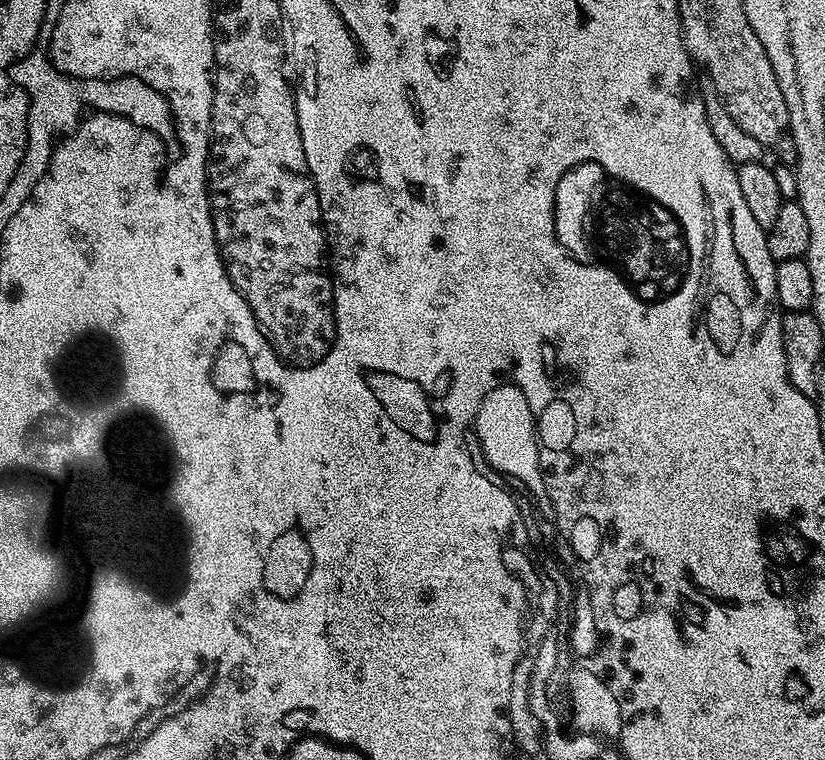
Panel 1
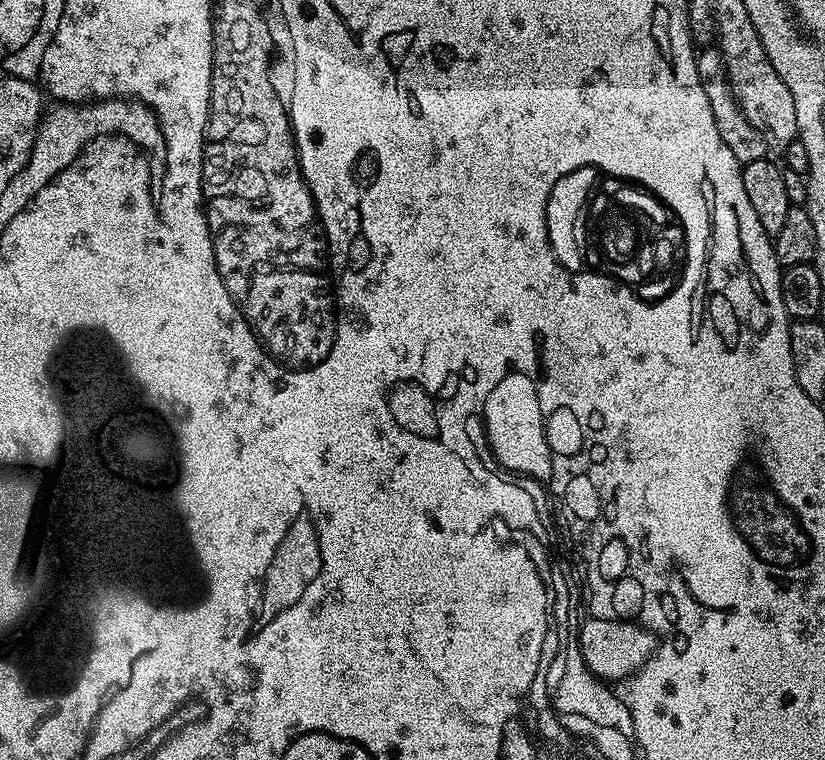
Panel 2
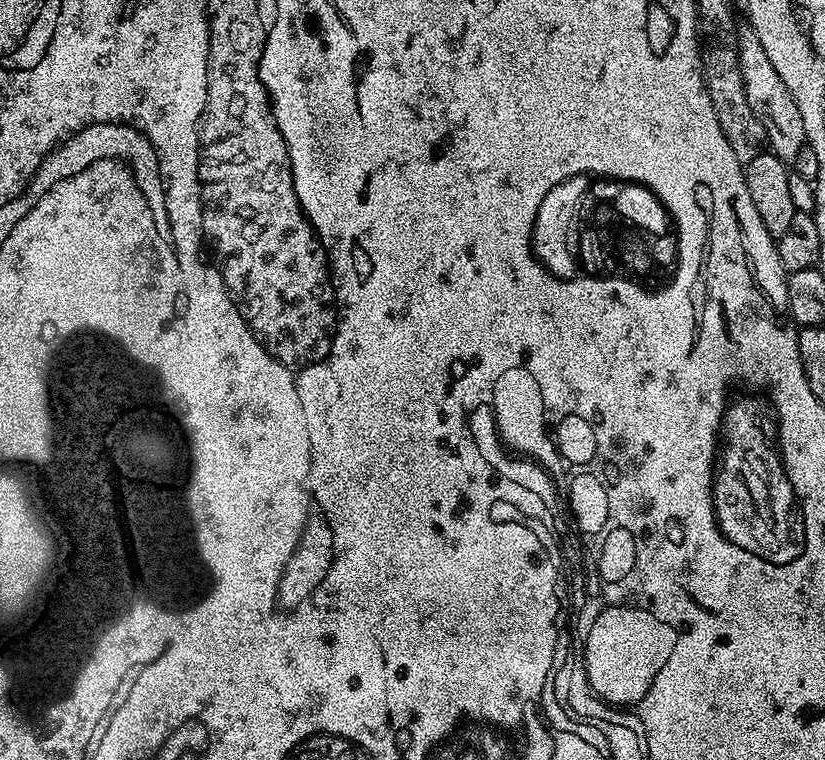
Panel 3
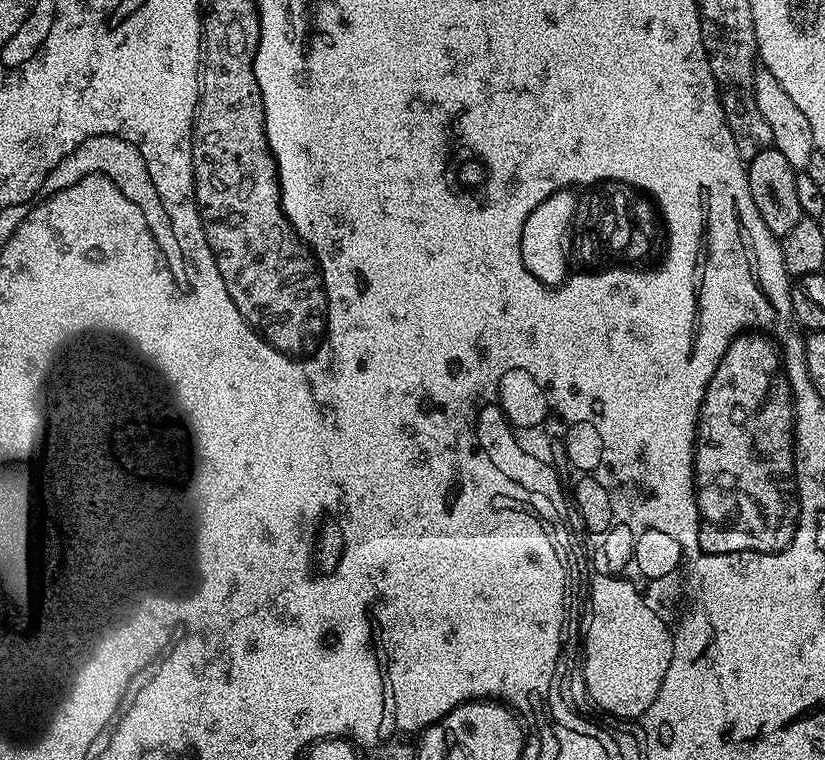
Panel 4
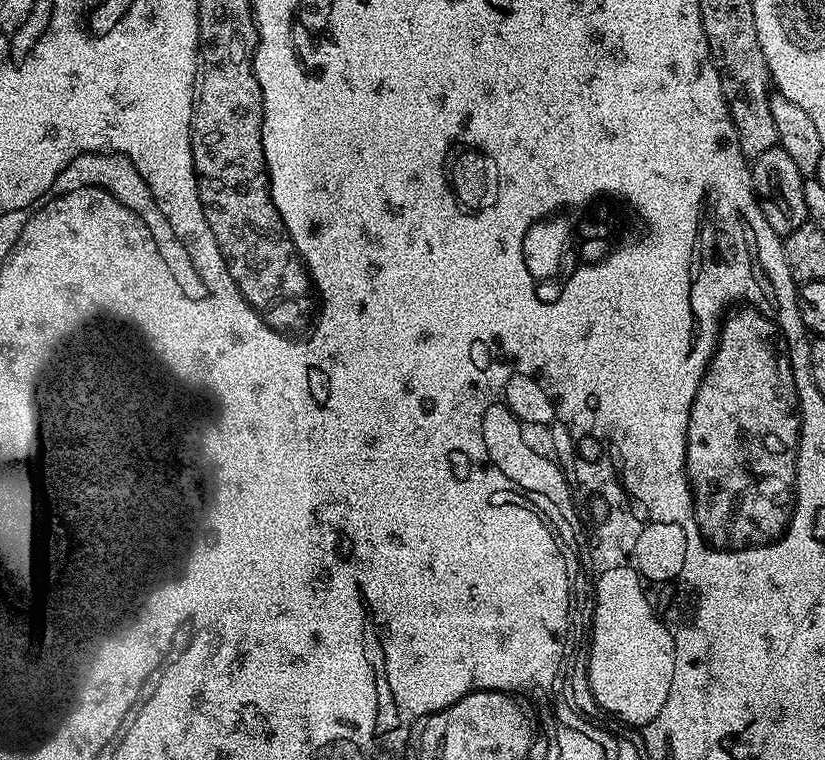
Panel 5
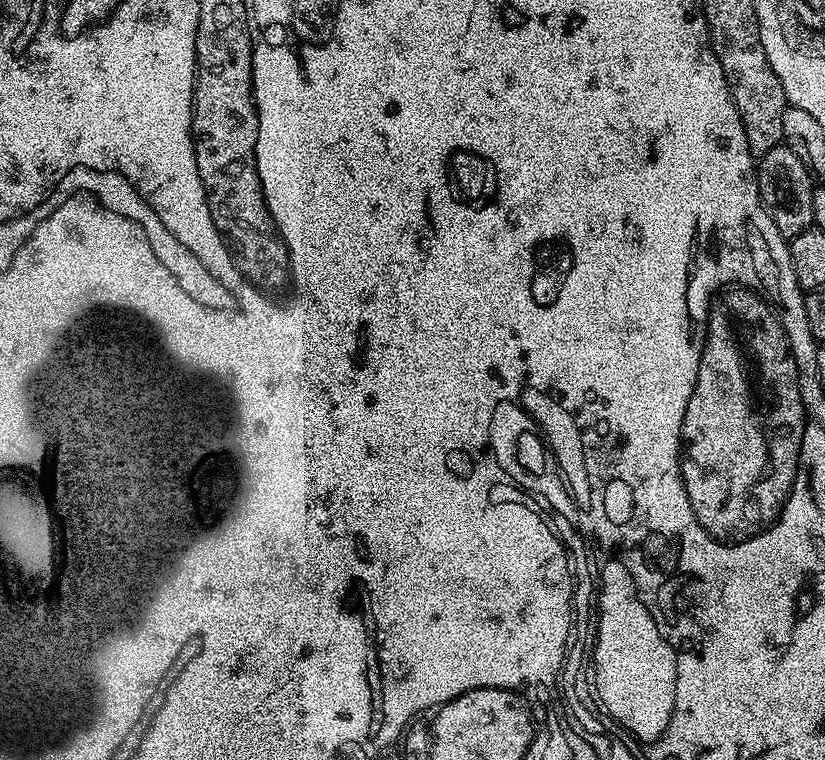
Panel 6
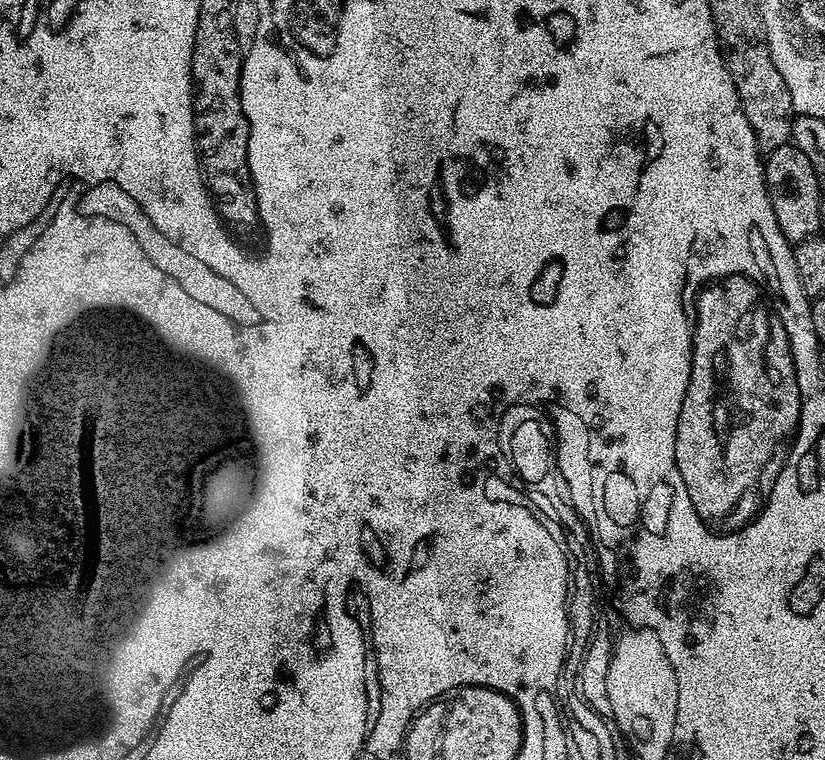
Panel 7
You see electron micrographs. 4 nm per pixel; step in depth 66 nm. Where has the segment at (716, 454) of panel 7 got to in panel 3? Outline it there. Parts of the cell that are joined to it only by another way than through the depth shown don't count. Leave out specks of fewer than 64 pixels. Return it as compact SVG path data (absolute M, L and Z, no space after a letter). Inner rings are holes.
M748 395L752 396L733 399L724 409L722 447L718 452L712 482L716 525L729 542L754 554L760 564L772 564L772 568L792 568L792 564L796 564L796 560L804 560L804 552L808 552L808 512L804 512L803 502L796 500L788 475L784 472L784 463L780 461L778 433L771 407L756 397L759 395Z

